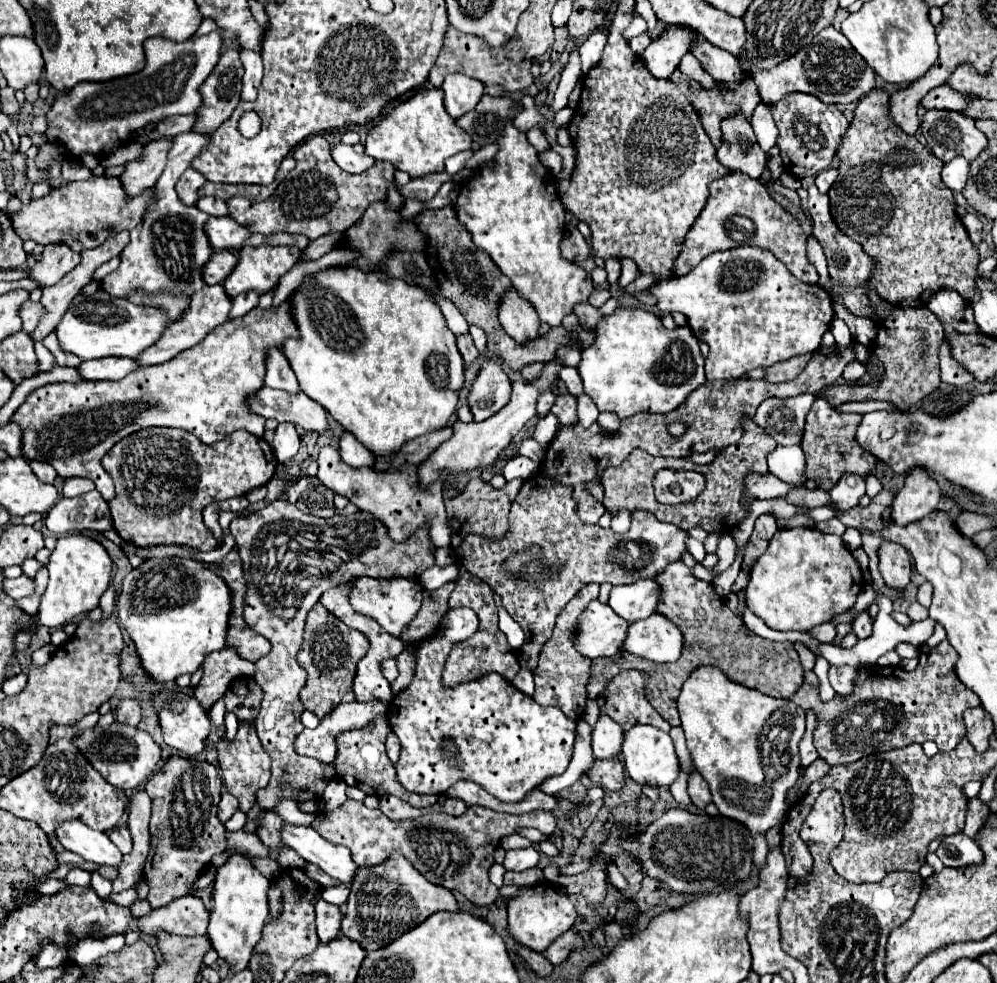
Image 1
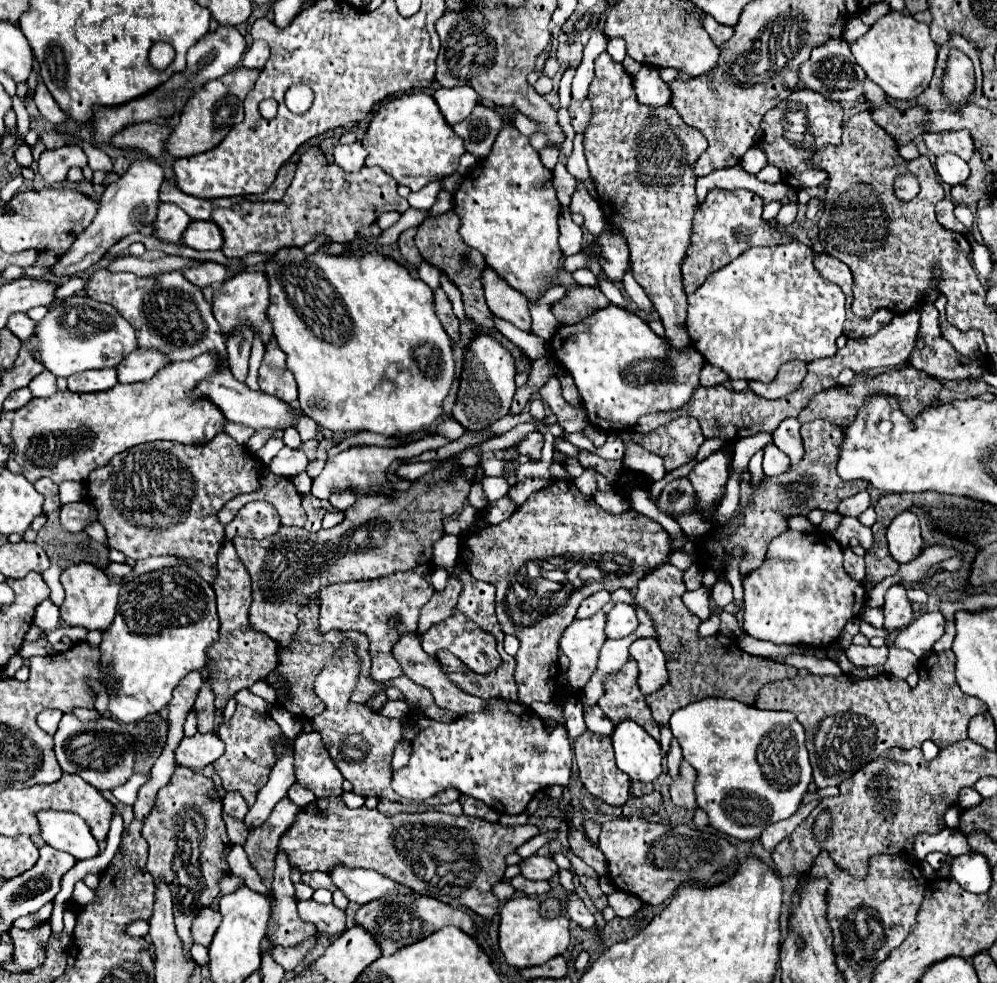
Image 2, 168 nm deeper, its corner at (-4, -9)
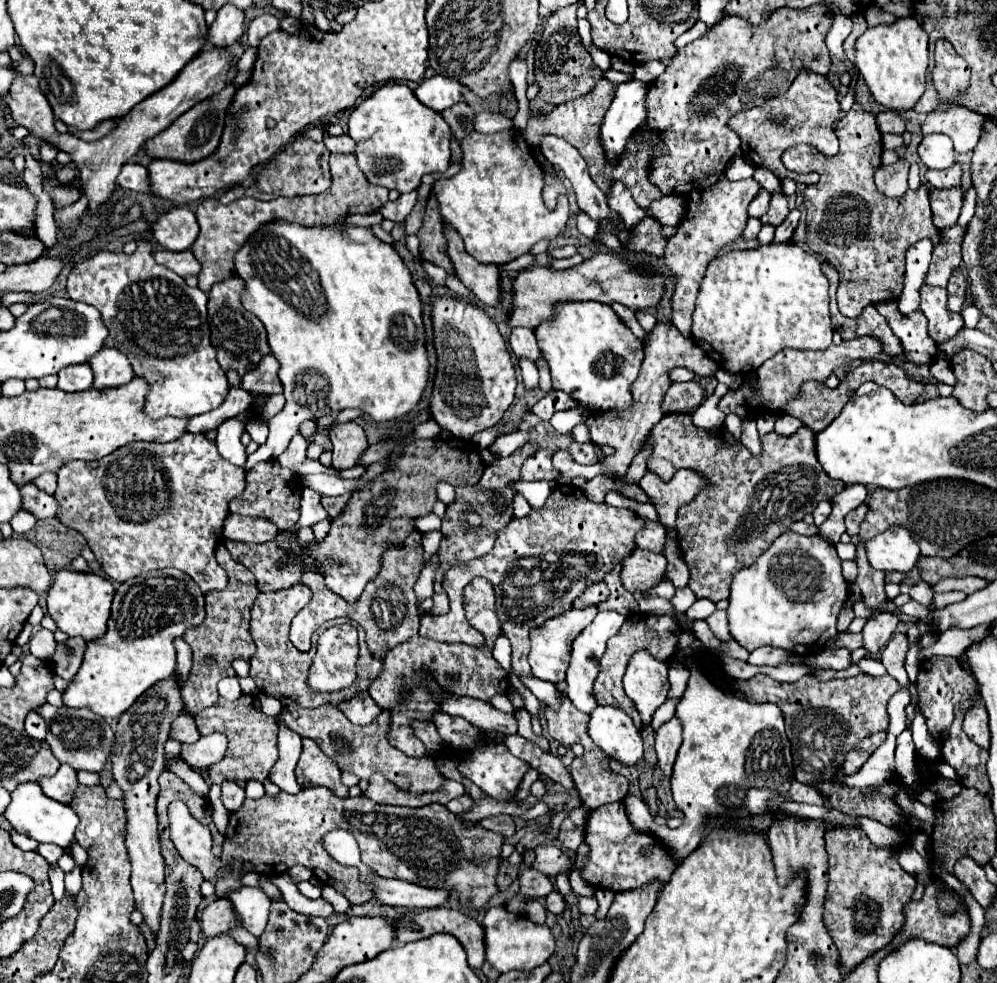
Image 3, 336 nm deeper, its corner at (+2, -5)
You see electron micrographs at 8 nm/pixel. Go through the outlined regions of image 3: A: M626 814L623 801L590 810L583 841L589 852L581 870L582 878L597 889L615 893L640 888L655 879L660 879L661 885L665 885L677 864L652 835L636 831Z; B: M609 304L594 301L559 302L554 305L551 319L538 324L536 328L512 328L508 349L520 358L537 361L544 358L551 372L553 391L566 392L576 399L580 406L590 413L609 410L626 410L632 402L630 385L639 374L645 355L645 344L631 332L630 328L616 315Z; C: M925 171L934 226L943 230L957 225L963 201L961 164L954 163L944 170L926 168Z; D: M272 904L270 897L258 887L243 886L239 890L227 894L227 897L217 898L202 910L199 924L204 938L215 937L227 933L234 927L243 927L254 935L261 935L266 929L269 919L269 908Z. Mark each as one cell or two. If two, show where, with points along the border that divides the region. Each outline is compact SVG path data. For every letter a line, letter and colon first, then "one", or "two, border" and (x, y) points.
A: one
B: two, border (533, 329), (532, 332), (541, 357)
C: two, border (960, 186), (955, 185), (945, 188), (932, 186), (930, 188)
D: two, border (227, 897), (238, 915), (240, 925)

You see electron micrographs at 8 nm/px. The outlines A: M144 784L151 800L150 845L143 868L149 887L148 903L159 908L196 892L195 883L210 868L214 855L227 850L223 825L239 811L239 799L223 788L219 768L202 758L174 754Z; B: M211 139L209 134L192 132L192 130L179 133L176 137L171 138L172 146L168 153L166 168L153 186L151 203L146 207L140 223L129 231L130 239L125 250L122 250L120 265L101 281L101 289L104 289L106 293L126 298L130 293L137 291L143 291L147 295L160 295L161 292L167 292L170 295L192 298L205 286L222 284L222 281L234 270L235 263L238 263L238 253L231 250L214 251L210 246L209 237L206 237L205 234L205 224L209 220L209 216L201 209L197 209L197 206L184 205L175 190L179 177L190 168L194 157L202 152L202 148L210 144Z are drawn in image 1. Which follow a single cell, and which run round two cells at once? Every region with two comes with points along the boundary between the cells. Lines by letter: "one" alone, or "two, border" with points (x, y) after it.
A: two, border (224, 789), (220, 793), (216, 806), (217, 817), (223, 823)
B: two, border (214, 251), (201, 269), (201, 278), (205, 285)

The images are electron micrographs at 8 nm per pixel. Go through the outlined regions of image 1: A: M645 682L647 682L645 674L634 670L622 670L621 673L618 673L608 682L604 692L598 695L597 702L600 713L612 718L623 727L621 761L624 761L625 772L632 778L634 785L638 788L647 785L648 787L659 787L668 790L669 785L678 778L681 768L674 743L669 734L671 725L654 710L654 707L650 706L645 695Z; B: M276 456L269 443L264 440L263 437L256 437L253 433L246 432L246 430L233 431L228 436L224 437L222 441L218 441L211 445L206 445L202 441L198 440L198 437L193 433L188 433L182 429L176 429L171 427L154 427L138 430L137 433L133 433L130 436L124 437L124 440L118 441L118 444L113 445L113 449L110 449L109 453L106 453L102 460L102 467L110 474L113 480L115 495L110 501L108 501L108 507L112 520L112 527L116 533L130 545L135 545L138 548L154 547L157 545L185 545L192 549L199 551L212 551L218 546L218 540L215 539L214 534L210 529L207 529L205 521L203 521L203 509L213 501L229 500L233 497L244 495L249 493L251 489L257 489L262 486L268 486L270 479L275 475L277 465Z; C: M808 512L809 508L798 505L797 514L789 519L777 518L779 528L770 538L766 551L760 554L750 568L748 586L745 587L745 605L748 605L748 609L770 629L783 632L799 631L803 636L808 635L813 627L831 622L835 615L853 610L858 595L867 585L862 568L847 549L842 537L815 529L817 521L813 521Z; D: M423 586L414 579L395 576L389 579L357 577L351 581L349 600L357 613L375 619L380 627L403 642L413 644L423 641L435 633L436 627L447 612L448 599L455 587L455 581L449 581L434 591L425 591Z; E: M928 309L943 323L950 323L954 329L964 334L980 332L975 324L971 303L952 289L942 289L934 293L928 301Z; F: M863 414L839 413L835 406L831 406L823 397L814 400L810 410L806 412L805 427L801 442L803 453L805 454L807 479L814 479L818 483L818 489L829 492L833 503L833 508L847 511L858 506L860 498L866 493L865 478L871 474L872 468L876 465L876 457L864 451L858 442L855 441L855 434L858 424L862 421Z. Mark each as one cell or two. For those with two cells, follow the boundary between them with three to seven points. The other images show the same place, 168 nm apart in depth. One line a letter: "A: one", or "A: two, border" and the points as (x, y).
A: two, border (623, 731), (636, 723), (645, 723), (652, 724), (663, 732), (668, 733)
B: one
C: two, border (778, 528), (796, 526), (813, 528)
D: two, border (423, 590), (417, 613), (407, 624), (402, 638)
E: one
F: two, border (863, 477), (858, 474), (845, 473), (829, 492)

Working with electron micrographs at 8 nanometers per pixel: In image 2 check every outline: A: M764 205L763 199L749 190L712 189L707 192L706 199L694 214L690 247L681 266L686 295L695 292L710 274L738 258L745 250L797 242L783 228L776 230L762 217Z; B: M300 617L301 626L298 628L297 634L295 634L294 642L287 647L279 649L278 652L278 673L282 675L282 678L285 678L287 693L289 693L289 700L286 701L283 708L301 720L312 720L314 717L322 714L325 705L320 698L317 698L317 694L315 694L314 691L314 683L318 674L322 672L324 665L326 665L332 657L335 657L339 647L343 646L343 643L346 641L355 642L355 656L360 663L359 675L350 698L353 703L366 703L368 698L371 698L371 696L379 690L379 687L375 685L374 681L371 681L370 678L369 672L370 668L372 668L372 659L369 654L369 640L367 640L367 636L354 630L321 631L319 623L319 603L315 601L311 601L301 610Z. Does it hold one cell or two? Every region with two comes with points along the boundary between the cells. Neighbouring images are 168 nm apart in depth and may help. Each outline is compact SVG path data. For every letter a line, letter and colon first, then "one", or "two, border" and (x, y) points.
A: one
B: one

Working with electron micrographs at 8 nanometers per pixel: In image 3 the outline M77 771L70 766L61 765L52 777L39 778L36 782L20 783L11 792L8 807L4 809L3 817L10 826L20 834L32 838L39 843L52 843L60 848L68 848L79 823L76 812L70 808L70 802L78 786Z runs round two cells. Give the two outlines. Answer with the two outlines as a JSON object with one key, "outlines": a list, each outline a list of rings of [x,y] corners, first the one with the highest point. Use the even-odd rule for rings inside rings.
{"outlines":[[[[61,765],[52,777],[39,778],[41,790],[52,800],[70,804],[78,786],[77,771],[70,766]]],[[[39,781],[20,783],[11,792],[11,799],[4,809],[3,817],[16,832],[32,838],[33,841],[52,843],[63,849],[68,848],[72,839],[75,839],[74,833],[79,823],[79,818],[70,805],[48,798],[41,790]]]]}

